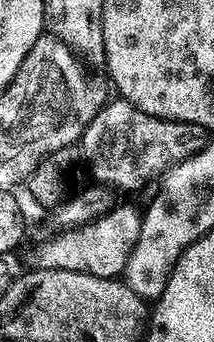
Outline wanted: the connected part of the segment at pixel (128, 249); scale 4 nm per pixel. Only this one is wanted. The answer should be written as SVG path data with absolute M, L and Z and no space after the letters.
M119 203L117 206L102 213L91 224L83 228L66 230L59 240L54 240L42 252L41 263L48 268L60 270L76 270L84 274L96 274L109 280L121 277L126 271L128 260L140 238L142 230L141 211L130 204Z

